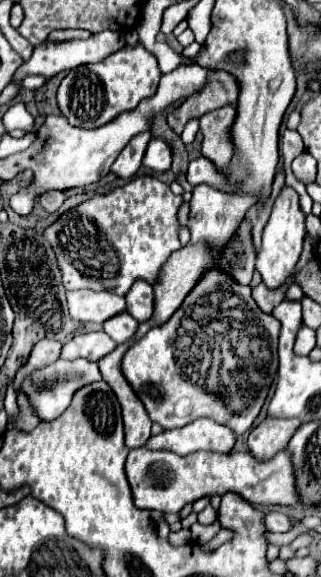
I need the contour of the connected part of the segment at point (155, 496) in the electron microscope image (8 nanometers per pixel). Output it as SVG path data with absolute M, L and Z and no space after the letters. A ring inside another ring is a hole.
M137 447L129 451L125 473L133 491L135 505L139 509L151 509L161 513L177 513L187 503L193 503L199 497L223 495L235 491L245 497L249 503L261 505L293 505L299 503L293 479L293 467L289 453L281 451L271 461L255 461L251 453L207 453L197 451L191 455L175 455L171 451L151 451L147 447Z

